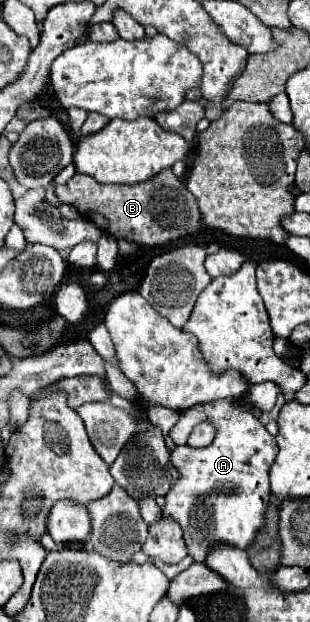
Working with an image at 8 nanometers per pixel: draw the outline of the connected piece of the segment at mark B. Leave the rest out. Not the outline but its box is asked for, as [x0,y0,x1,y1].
[56,168,200,246]

